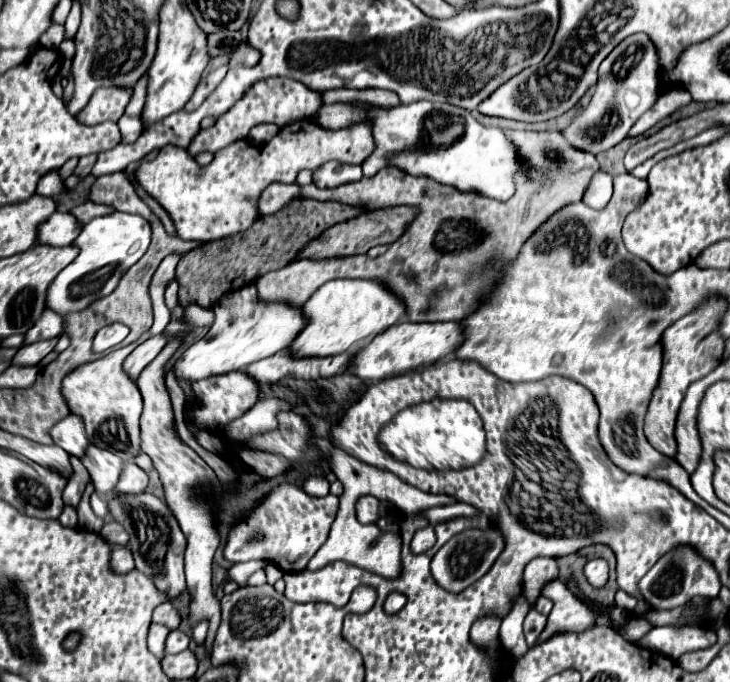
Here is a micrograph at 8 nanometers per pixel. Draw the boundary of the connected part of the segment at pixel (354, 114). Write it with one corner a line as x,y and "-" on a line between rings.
417,101
393,109
367,109
337,103
321,107
314,122
330,130
371,123
375,151
361,165
363,177
373,177
385,167
397,167
407,175
429,177
463,193
479,193
489,199
507,201
515,193
513,175
523,171
519,149
499,129
479,125
469,111
449,103

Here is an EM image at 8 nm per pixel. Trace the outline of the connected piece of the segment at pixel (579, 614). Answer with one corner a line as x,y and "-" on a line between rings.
559,579
547,583
543,587
543,595
553,601
553,611
547,617
547,625
537,639
537,645
553,635
561,635
565,631
581,633
597,625
599,613
583,599
575,597

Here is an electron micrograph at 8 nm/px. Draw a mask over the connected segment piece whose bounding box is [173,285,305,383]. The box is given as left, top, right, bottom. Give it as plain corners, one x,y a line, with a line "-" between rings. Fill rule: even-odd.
255,285
231,291
223,295
215,307
215,325
207,331
207,335
195,341
189,349
181,353
181,357
173,365
173,373
177,381
201,381
213,375
225,375
231,371
241,371
247,365
265,359
281,349
285,349
295,335
301,333
305,327
305,317
301,309
289,307
285,303
261,303
257,301
-
233,321
233,323
231,323

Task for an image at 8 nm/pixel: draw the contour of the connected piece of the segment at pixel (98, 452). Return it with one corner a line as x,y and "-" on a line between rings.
89,445
85,459
81,459
81,463
87,467
87,471
91,475
91,483
99,495
109,495
115,489
119,475
123,471
121,457
117,457
111,451

